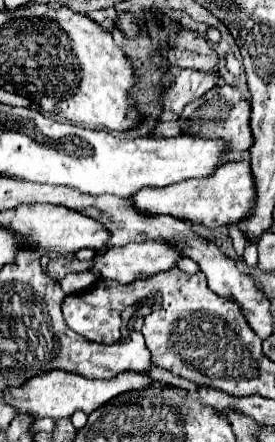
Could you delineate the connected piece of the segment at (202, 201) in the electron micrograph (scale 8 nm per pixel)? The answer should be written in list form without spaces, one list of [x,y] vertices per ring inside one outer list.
[[[250,161],[224,163],[208,177],[182,181],[182,183],[162,187],[162,189],[142,189],[142,193],[138,193],[138,197],[134,197],[132,203],[142,213],[174,215],[180,219],[198,221],[198,223],[214,229],[220,225],[238,223],[242,217],[246,217],[254,209],[254,205],[256,205],[256,183],[254,183],[254,175],[250,171]]]

